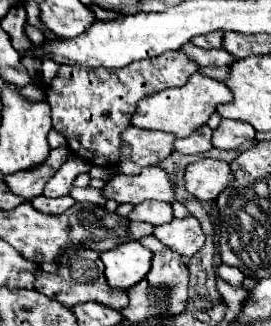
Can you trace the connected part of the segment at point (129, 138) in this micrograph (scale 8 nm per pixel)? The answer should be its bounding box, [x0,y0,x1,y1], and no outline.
[122,128,174,174]

